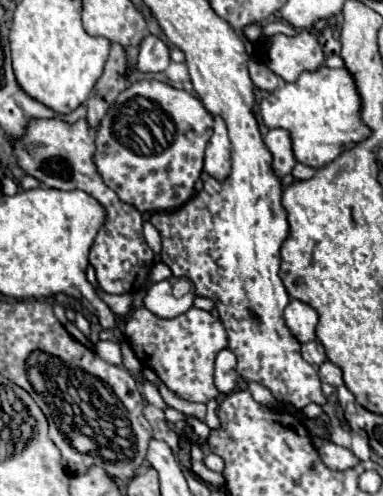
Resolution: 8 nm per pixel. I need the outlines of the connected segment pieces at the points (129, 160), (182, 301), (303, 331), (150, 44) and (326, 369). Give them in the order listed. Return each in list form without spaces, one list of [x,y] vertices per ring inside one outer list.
[[[158,80],[136,82],[118,96],[116,104],[102,118],[96,136],[94,164],[102,174],[104,182],[120,196],[120,200],[136,206],[140,212],[178,208],[194,192],[194,182],[202,172],[204,148],[212,136],[212,124],[212,114],[202,106],[196,96]]]
[[[176,278],[162,280],[162,282],[156,282],[150,290],[146,290],[144,306],[160,318],[176,318],[178,314],[184,314],[194,302],[194,296],[196,296],[194,288],[188,294],[184,294],[182,298],[174,298],[172,296],[174,282],[176,282]]]
[[[290,300],[290,304],[284,310],[284,322],[298,342],[304,344],[304,342],[316,340],[314,328],[318,324],[318,314],[308,304],[300,300]]]
[[[148,34],[142,40],[142,44],[140,44],[140,54],[138,54],[136,68],[140,72],[152,72],[152,74],[156,74],[156,72],[166,70],[168,64],[170,64],[168,46],[160,38]]]
[[[330,360],[322,362],[322,366],[318,366],[318,374],[320,374],[320,380],[322,380],[322,382],[328,382],[328,384],[334,386],[334,388],[338,388],[338,386],[344,384],[344,380],[342,380],[342,370],[340,370],[336,364],[332,364]]]

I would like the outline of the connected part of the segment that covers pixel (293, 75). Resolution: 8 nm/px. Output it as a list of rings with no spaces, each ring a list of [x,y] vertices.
[[[300,30],[296,36],[276,34],[270,38],[266,66],[284,82],[294,82],[302,72],[318,70],[326,58],[316,34]]]

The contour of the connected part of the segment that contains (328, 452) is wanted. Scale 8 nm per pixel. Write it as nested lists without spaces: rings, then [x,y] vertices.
[[[324,442],[318,448],[318,452],[320,452],[324,464],[332,470],[348,470],[348,468],[354,468],[356,464],[360,464],[360,460],[348,448],[336,446],[332,442]]]

